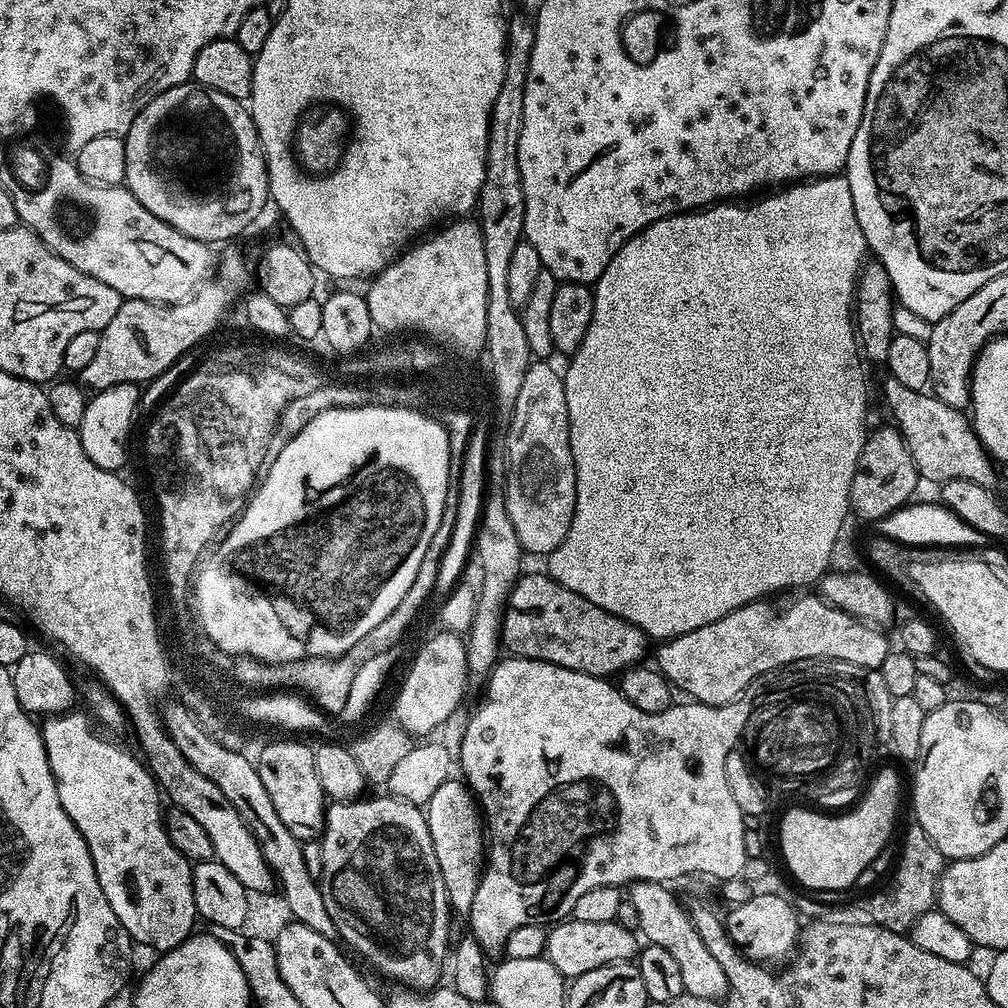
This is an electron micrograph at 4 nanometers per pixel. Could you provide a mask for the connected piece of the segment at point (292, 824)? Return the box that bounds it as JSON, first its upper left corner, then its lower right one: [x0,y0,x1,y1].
[254,738,326,842]

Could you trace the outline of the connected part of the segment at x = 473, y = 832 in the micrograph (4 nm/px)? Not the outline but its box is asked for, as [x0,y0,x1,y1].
[424,779,486,916]

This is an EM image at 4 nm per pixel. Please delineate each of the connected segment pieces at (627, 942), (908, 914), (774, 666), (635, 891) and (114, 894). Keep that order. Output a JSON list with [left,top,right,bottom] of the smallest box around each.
[[546,918,638,978],[798,826,946,933],[654,595,890,706],[627,880,730,1001],[43,710,198,954]]

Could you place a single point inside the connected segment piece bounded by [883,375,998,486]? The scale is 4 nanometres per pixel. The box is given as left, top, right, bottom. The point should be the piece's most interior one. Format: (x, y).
(941, 440)

